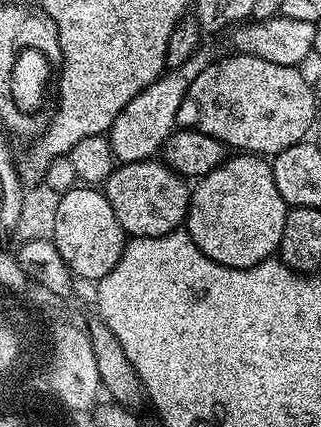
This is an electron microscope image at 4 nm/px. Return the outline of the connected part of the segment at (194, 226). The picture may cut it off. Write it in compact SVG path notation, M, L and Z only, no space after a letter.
M246 152L233 156L192 186L187 232L190 239L199 247L199 251L215 259L215 263L236 269L250 269L270 260L280 250L283 223L287 219L290 206L285 204L283 195L279 195L279 187L275 187L272 164L264 156Z

